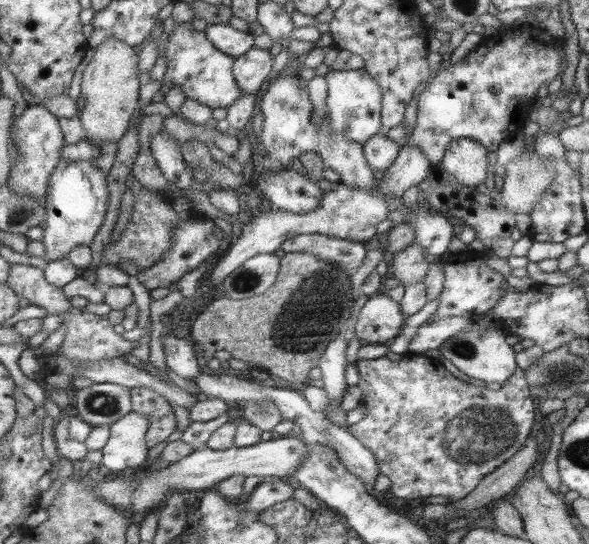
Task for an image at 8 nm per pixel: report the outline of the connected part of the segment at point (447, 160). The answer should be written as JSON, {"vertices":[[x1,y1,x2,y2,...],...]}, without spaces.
{"vertices":[[469,137,450,140,436,167,449,173,461,185,477,187,485,182,489,173,487,153,488,149]]}

